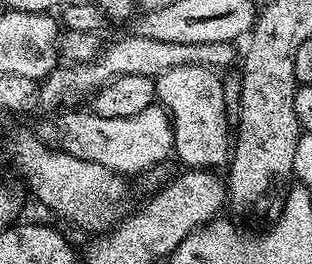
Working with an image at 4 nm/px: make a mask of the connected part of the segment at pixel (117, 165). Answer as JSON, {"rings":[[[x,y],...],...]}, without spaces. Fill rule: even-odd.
{"rings":[[[157,103],[128,118],[105,119],[87,109],[65,109],[59,112],[63,113],[45,117],[34,125],[33,132],[38,140],[51,149],[100,163],[120,175],[143,171],[161,162],[167,155],[170,156],[174,150],[170,115]]]}

